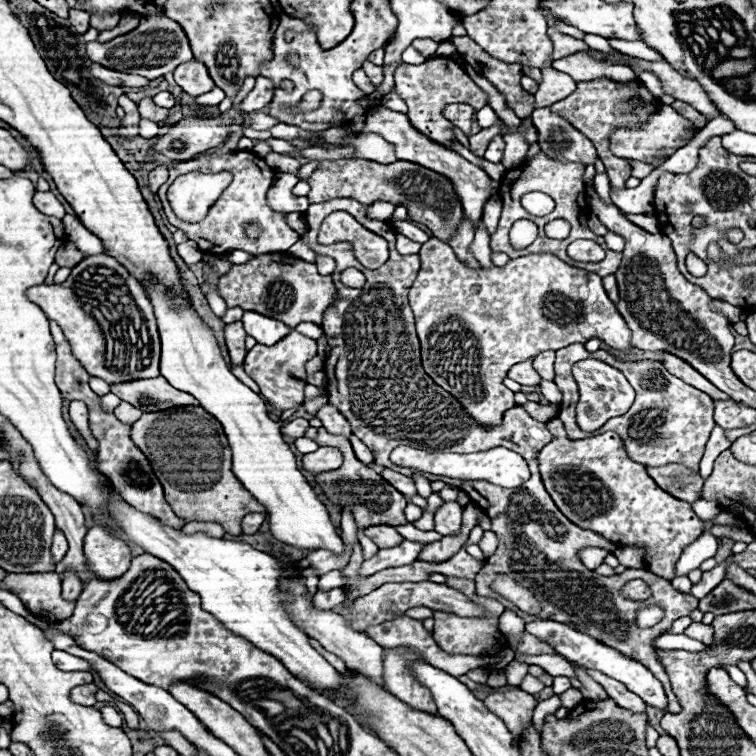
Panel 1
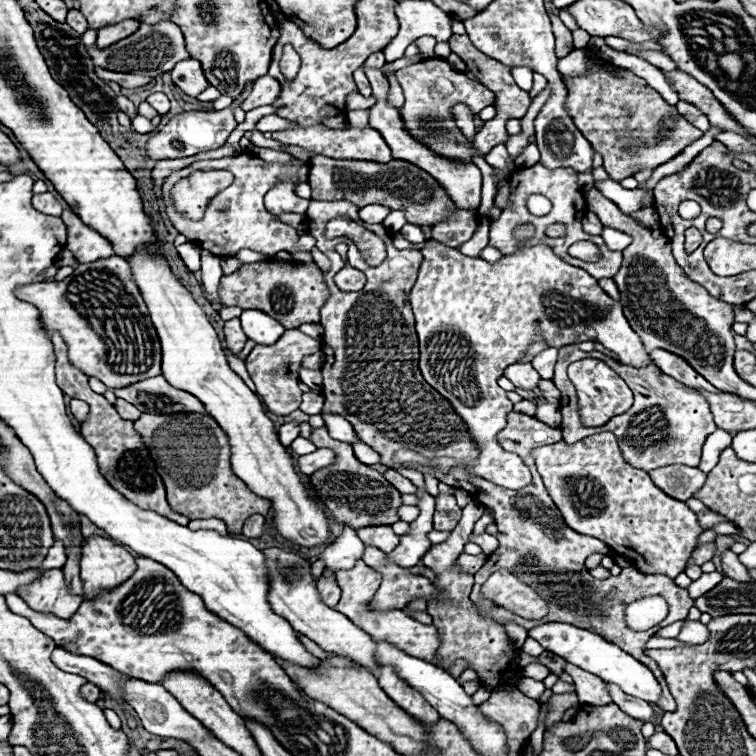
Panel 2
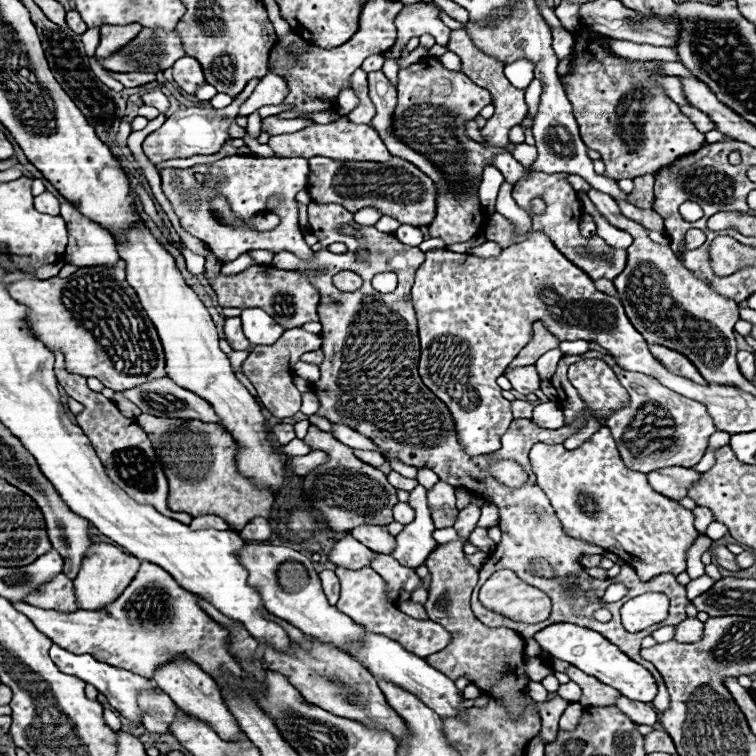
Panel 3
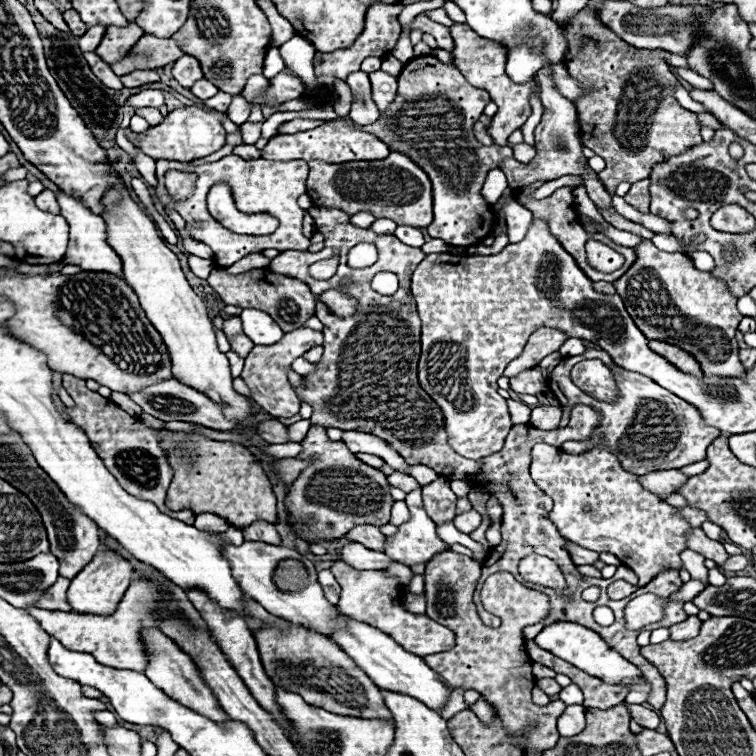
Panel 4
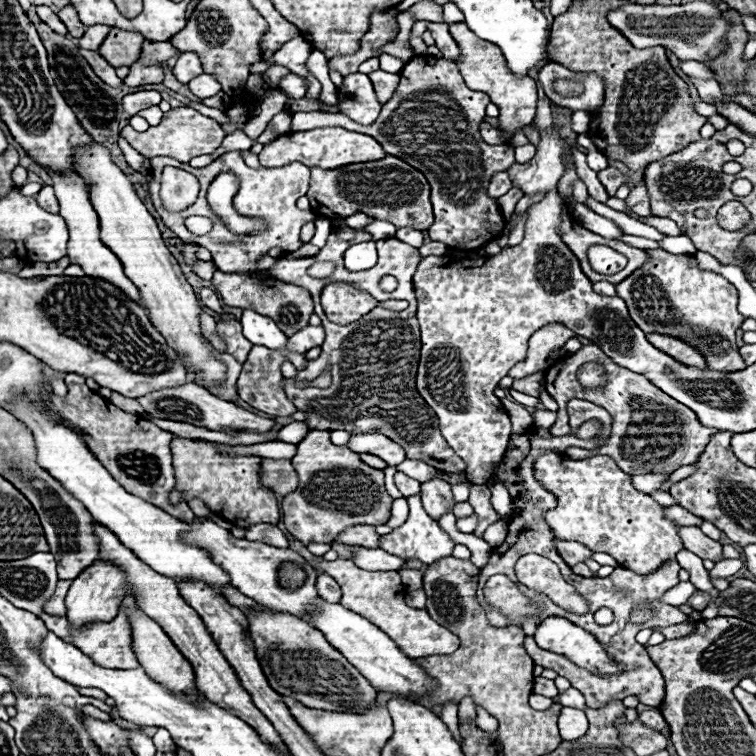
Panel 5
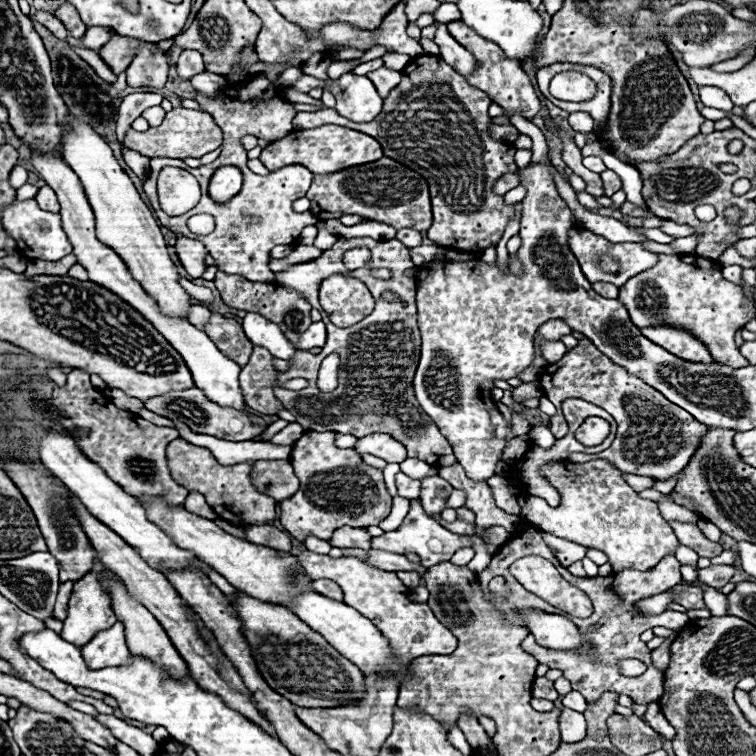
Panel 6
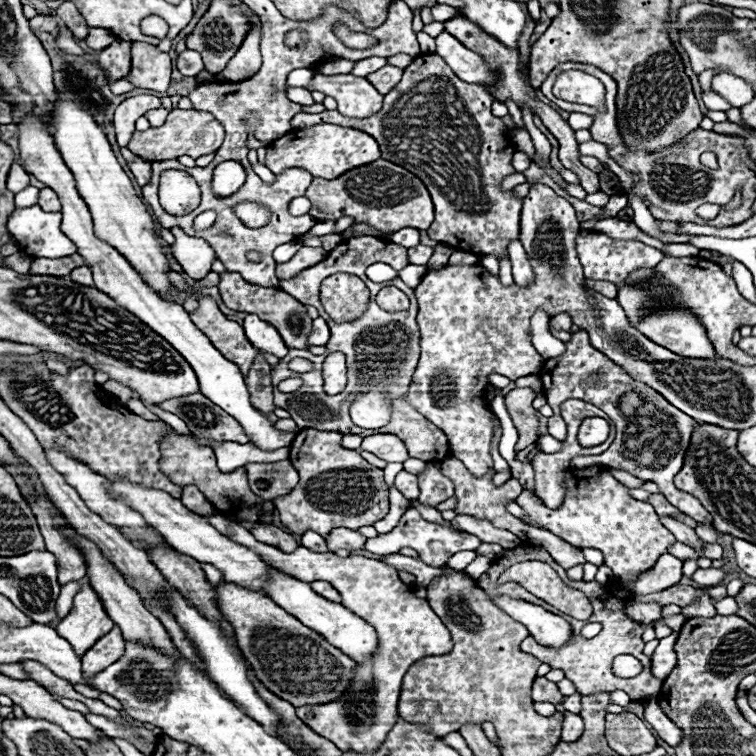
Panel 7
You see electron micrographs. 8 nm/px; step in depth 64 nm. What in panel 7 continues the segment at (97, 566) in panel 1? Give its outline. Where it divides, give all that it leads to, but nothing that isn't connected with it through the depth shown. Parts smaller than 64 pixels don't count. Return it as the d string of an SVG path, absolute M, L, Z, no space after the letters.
M82 584L82 590L74 598L74 606L66 618L56 624L58 636L68 640L76 652L76 656L84 656L100 636L112 630L112 620L102 608L96 592L92 592L90 584Z

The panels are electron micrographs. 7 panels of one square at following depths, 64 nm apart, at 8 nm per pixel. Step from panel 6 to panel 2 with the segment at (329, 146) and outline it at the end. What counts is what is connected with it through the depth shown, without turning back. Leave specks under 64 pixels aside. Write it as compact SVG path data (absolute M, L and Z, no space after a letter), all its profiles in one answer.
M298 126L292 130L274 132L272 140L282 142L284 146L298 146L298 148L304 148L306 152L322 154L322 156L336 158L336 160L370 160L370 162L382 162L382 164L392 160L390 148L386 146L384 138L368 126L366 128L352 128L352 126L344 126L344 128L326 128L326 126L300 128Z

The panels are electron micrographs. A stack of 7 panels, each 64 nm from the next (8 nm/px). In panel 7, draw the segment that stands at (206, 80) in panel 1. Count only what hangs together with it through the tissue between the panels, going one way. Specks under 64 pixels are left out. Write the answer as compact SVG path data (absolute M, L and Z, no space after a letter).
M184 50L178 54L176 58L176 68L184 74L184 76L196 76L198 72L204 70L204 64L202 64L202 58L198 52L194 50Z

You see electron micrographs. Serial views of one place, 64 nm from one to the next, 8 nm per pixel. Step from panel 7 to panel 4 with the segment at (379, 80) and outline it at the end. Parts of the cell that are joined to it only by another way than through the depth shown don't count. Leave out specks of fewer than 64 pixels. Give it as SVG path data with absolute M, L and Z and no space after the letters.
M376 70L376 72L370 72L370 82L372 82L372 98L378 104L380 112L384 112L396 96L398 80L382 70Z

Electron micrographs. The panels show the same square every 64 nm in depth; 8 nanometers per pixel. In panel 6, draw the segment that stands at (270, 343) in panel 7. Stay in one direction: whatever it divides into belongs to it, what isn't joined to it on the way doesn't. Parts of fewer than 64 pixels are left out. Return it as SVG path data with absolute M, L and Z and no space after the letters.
M248 312L244 316L244 332L248 336L248 340L254 346L262 346L268 348L268 352L276 358L288 360L294 354L294 346L286 340L286 336L280 332L280 328L274 322L268 322L266 318L262 318L256 312Z

